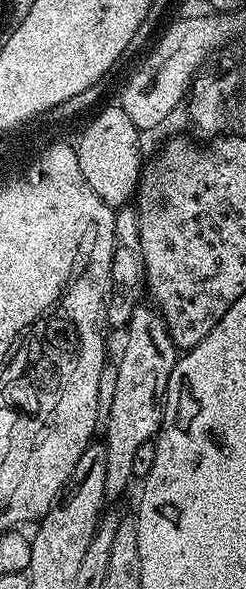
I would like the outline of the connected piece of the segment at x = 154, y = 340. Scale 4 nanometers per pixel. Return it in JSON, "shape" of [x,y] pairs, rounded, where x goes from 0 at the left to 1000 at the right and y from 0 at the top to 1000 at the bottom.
{"shape":[[[557,520],[549,531],[533,531],[500,567],[508,591],[492,596],[492,606],[472,611],[480,645],[467,674],[455,676],[447,711],[427,715],[419,727],[419,750],[435,769],[427,846],[443,851],[484,846],[520,830],[524,818],[545,818],[541,791],[565,756],[622,745],[654,730],[679,647],[728,608],[728,591],[707,586],[654,530],[618,520]]]}

